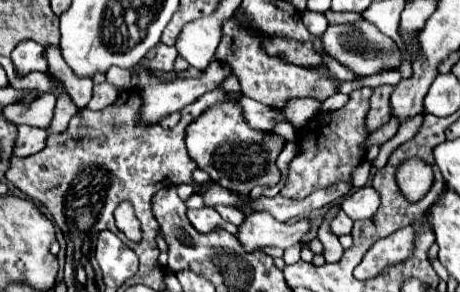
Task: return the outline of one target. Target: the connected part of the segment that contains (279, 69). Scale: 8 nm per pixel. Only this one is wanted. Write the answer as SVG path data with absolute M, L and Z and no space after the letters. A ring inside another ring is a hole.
M234 18L226 20L224 24L224 36L220 42L220 56L224 56L224 60L234 68L234 74L238 76L242 94L248 98L256 98L256 102L262 102L270 108L284 108L288 100L294 98L314 98L318 102L324 102L326 98L330 98L336 90L332 86L330 80L326 78L318 78L318 74L312 70L304 70L292 64L284 64L278 58L270 58L260 44L256 42L254 34L248 34L242 26L238 26L234 22ZM292 90L292 94L290 94Z

